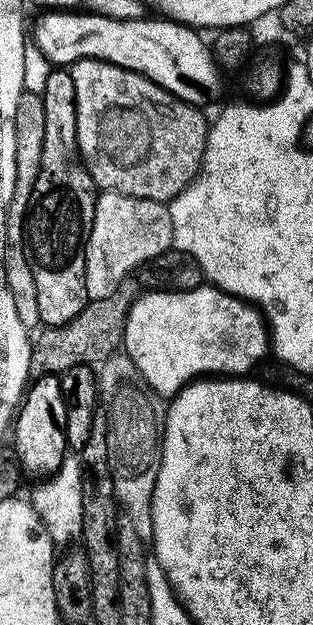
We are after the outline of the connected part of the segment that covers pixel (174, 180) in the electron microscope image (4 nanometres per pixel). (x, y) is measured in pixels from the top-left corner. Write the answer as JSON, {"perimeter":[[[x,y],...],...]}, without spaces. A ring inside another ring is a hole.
{"perimeter":[[[81,59],[74,61],[69,67],[73,75],[73,88],[77,91],[77,103],[75,104],[75,140],[74,144],[79,145],[79,153],[83,156],[81,161],[82,168],[87,170],[88,175],[95,180],[96,186],[100,190],[108,193],[120,193],[121,195],[133,195],[137,199],[153,199],[170,203],[176,195],[191,182],[198,170],[199,163],[203,159],[203,148],[207,142],[207,130],[209,128],[208,118],[203,118],[198,108],[187,104],[185,101],[179,101],[169,91],[165,91],[157,83],[145,79],[128,69],[117,67],[113,63],[105,63],[97,59]]]}

